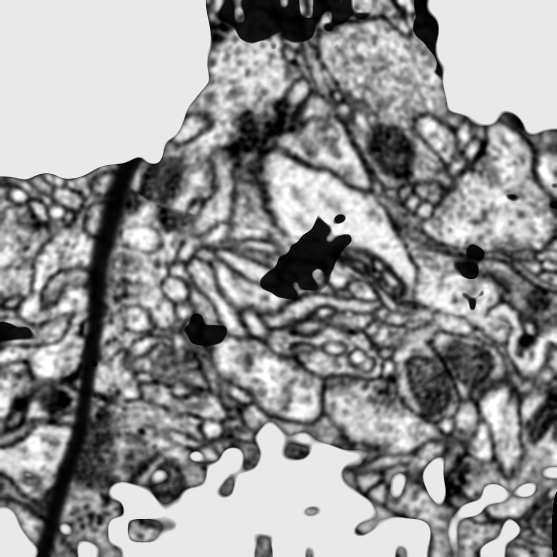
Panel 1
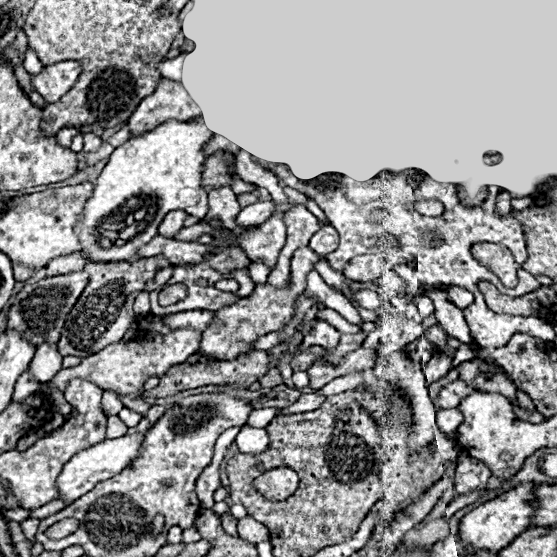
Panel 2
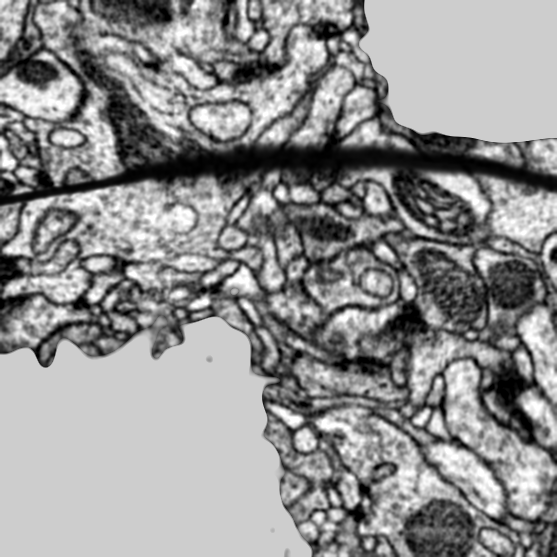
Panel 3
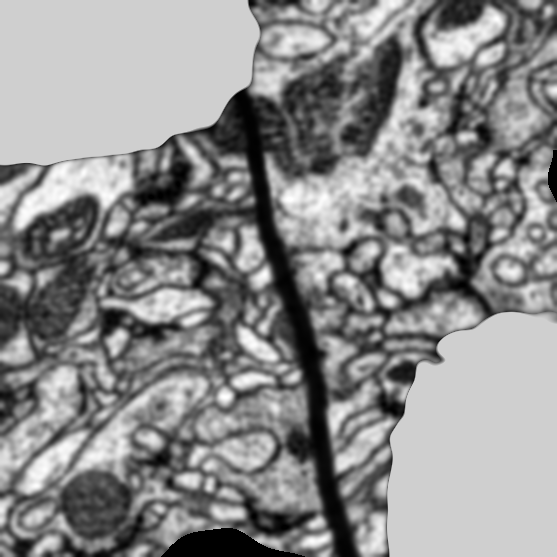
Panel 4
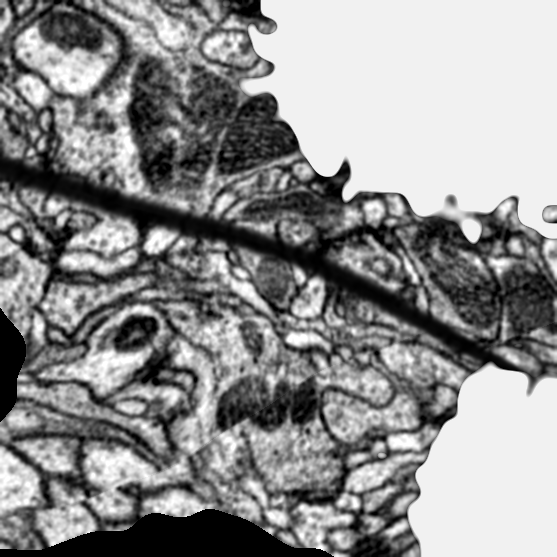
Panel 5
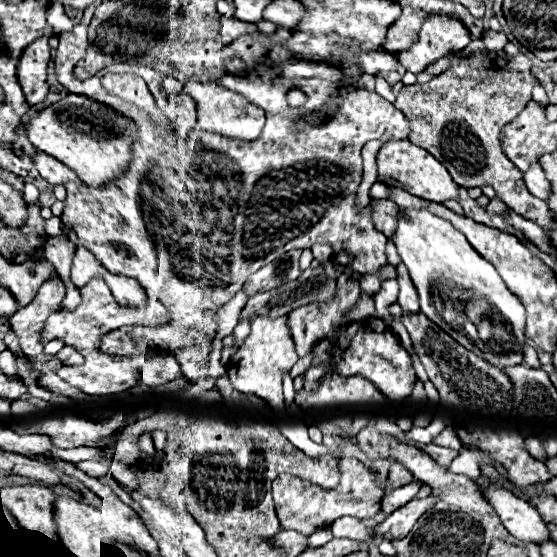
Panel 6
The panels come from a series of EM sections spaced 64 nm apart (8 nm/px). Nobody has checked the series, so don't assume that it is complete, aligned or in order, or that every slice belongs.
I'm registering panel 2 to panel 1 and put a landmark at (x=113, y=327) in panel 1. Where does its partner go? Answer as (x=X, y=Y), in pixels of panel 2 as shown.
(x=391, y=278)

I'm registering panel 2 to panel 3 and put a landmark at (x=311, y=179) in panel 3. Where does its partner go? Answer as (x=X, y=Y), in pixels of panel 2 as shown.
(x=237, y=203)

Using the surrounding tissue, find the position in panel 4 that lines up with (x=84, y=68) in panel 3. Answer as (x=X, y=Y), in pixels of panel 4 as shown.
(x=429, y=6)

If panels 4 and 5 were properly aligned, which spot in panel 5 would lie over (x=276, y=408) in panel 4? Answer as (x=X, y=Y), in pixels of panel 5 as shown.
(x=296, y=374)

